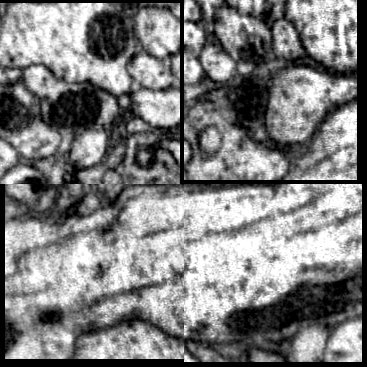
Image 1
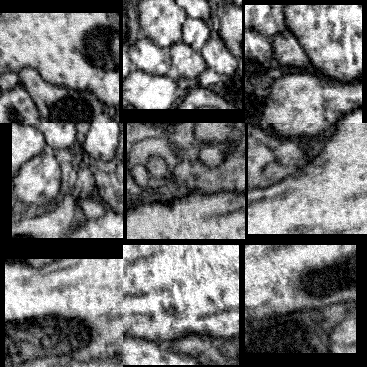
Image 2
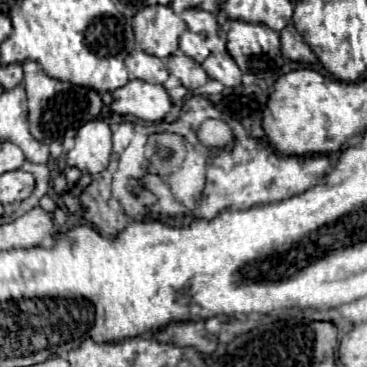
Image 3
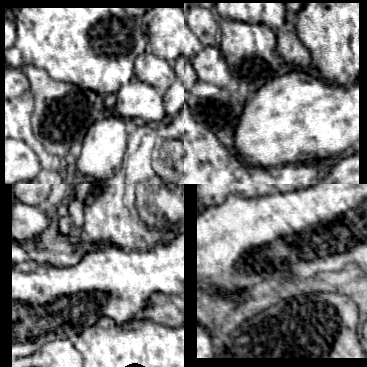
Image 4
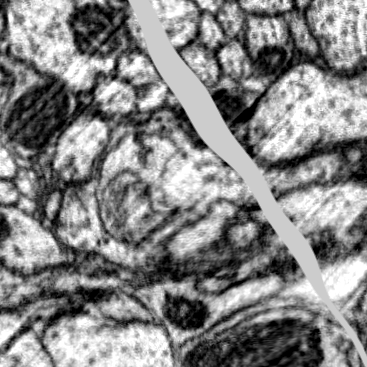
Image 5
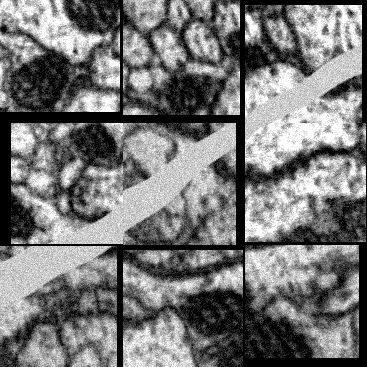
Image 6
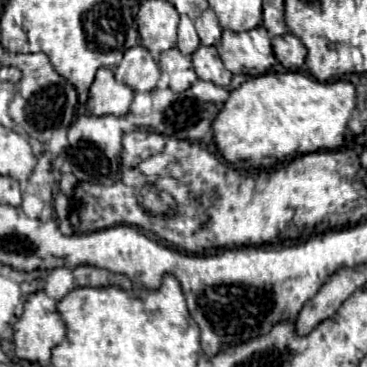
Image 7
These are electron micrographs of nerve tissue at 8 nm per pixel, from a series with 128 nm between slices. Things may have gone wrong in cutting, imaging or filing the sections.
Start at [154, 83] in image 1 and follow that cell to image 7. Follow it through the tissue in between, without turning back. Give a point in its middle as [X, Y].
[138, 67]

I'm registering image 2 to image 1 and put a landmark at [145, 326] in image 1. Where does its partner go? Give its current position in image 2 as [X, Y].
[131, 338]

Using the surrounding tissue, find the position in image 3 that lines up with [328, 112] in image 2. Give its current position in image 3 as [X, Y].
[338, 111]

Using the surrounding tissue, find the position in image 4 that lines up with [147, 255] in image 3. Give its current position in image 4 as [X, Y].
[157, 251]

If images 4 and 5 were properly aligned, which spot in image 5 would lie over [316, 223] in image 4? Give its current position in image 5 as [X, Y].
[313, 227]

